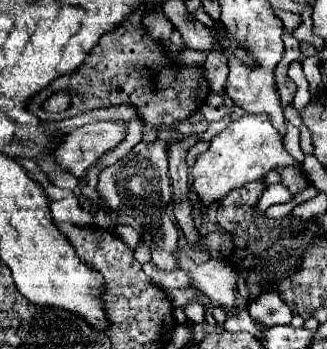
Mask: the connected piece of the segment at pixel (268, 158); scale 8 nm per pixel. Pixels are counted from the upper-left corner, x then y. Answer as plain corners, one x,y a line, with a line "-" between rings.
245,114
243,118
229,122
229,126
209,142
209,150
197,158
191,176
193,176
195,192
199,194
201,202
209,206
221,200
223,196
227,196
231,190
241,188
245,182
257,180
259,176
265,176
271,170
289,168
289,166
301,170
301,162
297,162
285,150
283,136
275,132
267,116

